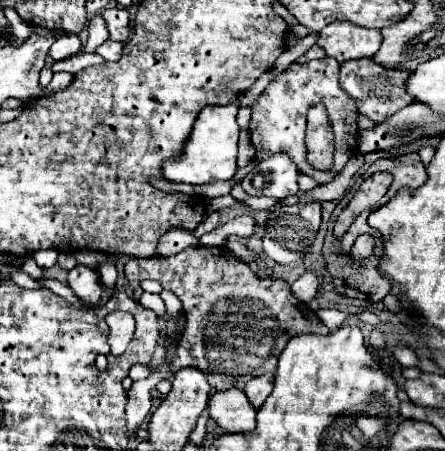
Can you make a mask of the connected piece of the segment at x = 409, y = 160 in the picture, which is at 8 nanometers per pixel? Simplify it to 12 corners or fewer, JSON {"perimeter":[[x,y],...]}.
{"perimeter":[[418,152],[380,158],[368,176],[388,170],[394,182],[376,204],[386,204],[400,186],[418,188],[426,182],[426,168]]}

